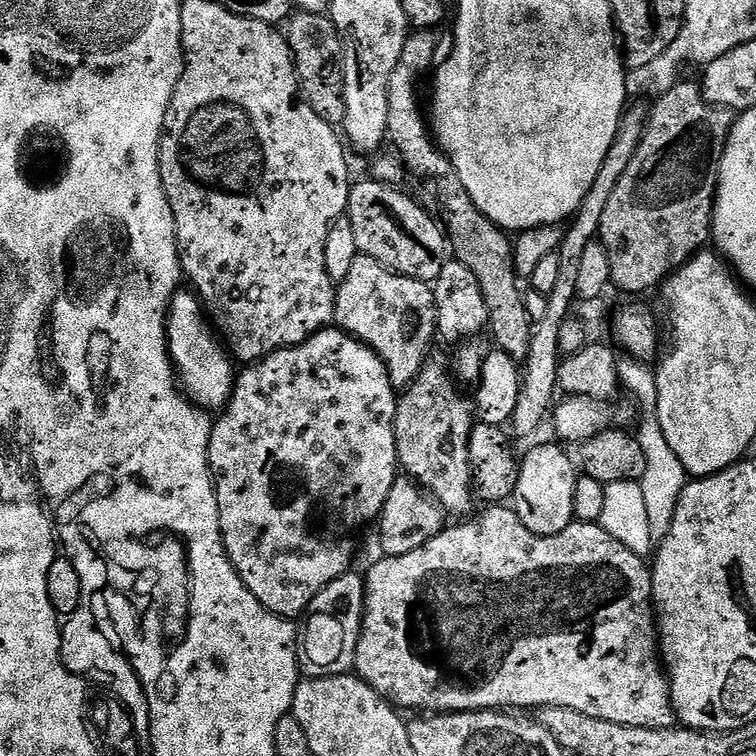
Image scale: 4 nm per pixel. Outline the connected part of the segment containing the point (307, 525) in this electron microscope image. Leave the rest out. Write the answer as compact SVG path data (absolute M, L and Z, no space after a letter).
M325 326L321 332L311 333L307 340L294 345L293 348L277 348L275 352L249 363L245 368L248 369L241 376L239 373L235 377L232 396L229 397L226 407L215 417L208 447L208 467L212 469L220 515L220 536L224 540L224 549L228 552L229 562L235 566L236 573L240 575L250 594L254 594L254 598L262 602L264 609L281 618L300 618L307 613L310 602L323 588L330 586L330 582L334 582L353 567L350 541L335 540L328 532L315 532L312 529L312 500L318 507L324 508L326 515L332 516L328 520L328 528L332 532L352 532L355 528L370 523L371 520L372 523L379 521L380 512L386 506L386 498L390 498L390 490L398 479L396 459L398 396L379 354L336 326Z

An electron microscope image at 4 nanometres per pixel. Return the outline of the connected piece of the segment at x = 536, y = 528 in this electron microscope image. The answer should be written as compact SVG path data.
M540 444L532 448L519 461L519 472L514 493L514 511L535 536L553 536L562 534L574 522L574 490L578 479L578 468L572 460L559 448L561 445Z

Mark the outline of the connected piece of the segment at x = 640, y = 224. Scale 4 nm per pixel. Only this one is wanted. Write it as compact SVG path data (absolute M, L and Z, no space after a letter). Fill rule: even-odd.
M677 82L667 94L659 97L655 102L657 104L651 105L648 113L648 124L644 128L638 150L634 154L630 166L626 166L626 174L622 174L622 178L618 178L618 186L614 186L614 194L610 194L610 202L606 202L606 210L602 210L602 222L598 233L598 240L604 245L606 254L609 255L610 270L612 271L611 287L613 289L621 288L624 292L648 292L651 288L659 289L672 273L678 271L686 261L692 259L709 243L710 217L716 195L716 174L720 163L720 154L724 141L728 139L728 132L734 123L733 113L723 108L713 108L711 104L705 102L704 93L697 85L695 88L692 84Z

